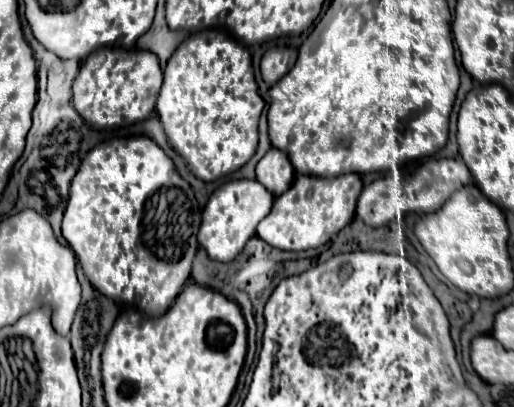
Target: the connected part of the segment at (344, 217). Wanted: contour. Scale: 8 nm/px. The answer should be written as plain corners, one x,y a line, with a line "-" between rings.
296,174
290,190
286,190
286,194
276,196
274,210
270,210
270,214
262,218
262,222
258,222
256,234
264,242
280,250
318,248
354,218
354,206
360,192
362,180
358,174
342,174
336,178

